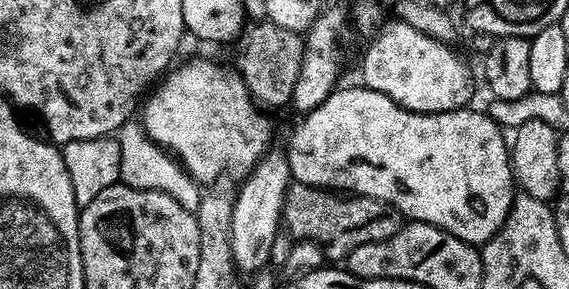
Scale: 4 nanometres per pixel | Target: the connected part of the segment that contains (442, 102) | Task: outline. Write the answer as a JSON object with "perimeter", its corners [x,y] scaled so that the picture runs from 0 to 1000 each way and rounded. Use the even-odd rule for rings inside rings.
{"perimeter":[[[687,80],[675,100],[670,93],[652,128],[654,156],[640,180],[638,301],[678,325],[694,360],[722,388],[794,388],[801,374],[817,370],[828,349],[822,343],[830,332],[830,263],[822,253],[814,201],[800,180],[800,163],[784,156],[775,138],[764,138],[719,83]]]}

